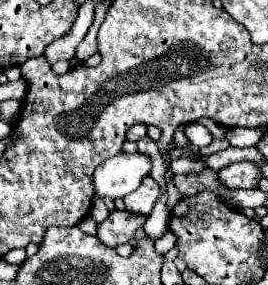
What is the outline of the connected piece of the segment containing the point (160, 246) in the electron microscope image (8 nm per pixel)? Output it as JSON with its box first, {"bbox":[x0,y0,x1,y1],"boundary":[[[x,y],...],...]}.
{"bbox":[154,230,176,255],"boundary":[[[167,230],[160,239],[155,241],[154,247],[156,252],[161,255],[166,254],[170,249],[174,248],[176,240],[176,236]]]}

